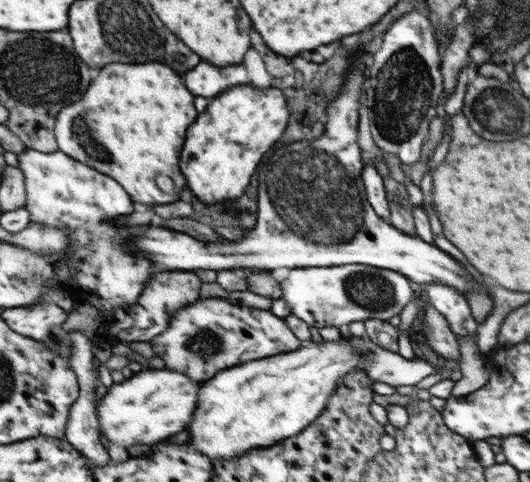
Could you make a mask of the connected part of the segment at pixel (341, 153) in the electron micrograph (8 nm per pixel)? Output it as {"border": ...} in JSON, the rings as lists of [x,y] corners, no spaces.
{"border":[[[365,53],[361,63],[355,55],[353,67],[344,79],[340,93],[326,107],[321,137],[315,139],[321,131],[317,125],[306,126],[303,139],[291,145],[274,147],[261,159],[255,170],[258,191],[256,222],[243,237],[235,241],[224,239],[220,243],[207,243],[163,227],[147,227],[143,235],[130,237],[138,255],[152,265],[162,265],[167,271],[190,272],[196,269],[217,272],[255,268],[270,271],[279,267],[295,269],[309,265],[370,265],[403,274],[421,289],[425,285],[439,284],[463,296],[471,291],[488,295],[447,253],[416,235],[401,233],[381,220],[369,206],[363,179],[365,161],[359,159],[359,147],[355,141],[359,121],[359,83],[363,83],[368,55]]]}

